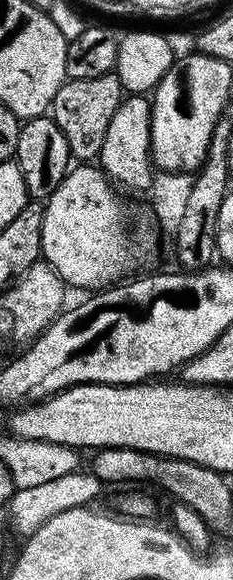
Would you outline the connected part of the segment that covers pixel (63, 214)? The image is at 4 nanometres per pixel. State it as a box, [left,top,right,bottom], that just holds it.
[42,165,134,289]

